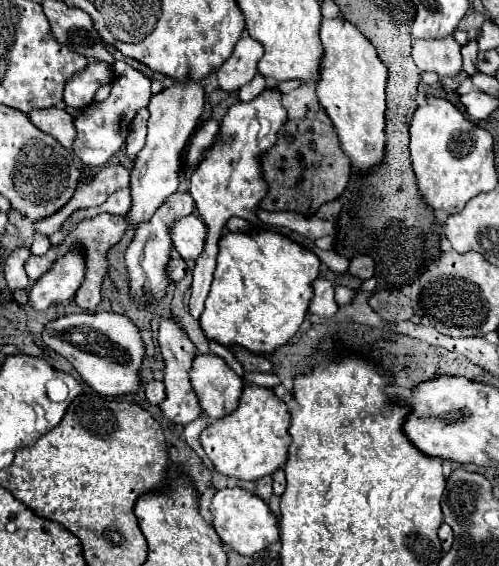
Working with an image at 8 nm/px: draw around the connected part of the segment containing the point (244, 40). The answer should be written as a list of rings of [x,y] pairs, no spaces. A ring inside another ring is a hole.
[[[249,35],[241,37],[231,57],[217,69],[217,81],[223,91],[237,91],[257,75],[257,61],[263,57],[263,47]]]

